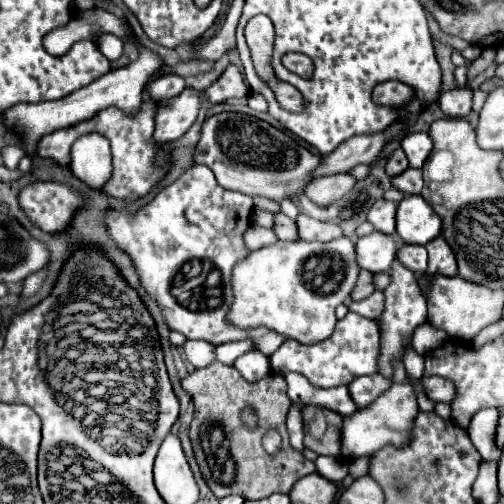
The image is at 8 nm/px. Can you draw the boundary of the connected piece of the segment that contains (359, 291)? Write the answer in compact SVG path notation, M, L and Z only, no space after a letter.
M360 270L360 276L356 280L356 288L352 290L352 300L362 300L364 296L370 296L372 292L374 292L372 274L368 270Z

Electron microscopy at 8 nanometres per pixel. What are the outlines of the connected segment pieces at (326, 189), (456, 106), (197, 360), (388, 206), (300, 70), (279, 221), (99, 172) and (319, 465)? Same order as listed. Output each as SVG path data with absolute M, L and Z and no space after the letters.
M334 174L312 180L312 184L308 184L304 194L318 206L330 206L336 200L340 200L348 190L352 190L354 184L356 180L350 174Z
M470 88L448 90L438 98L438 104L448 118L464 118L472 108L472 90Z
M186 340L182 346L186 360L194 366L194 368L202 368L214 362L214 346L202 340Z
M378 200L370 212L368 212L368 222L374 226L374 230L384 232L384 234L394 234L394 214L396 214L396 202L390 200Z
M286 54L286 56L282 58L282 64L284 64L290 72L300 74L300 76L304 76L304 78L310 78L312 72L314 72L312 60L310 60L308 56L304 56L304 54Z
M282 212L274 214L274 228L272 228L272 230L276 232L276 236L278 236L280 240L296 240L296 238L298 238L296 222L290 220L290 218L288 218L286 214L282 214Z
M86 134L72 146L72 160L68 166L72 174L90 188L104 188L112 174L108 140L100 134Z
M318 456L316 458L316 472L334 482L334 484L340 484L346 476L348 476L348 462L344 464L340 458L334 458L334 456Z

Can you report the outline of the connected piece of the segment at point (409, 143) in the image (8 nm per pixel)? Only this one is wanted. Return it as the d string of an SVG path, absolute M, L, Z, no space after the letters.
M418 132L418 134L408 134L404 136L402 140L402 148L408 156L408 162L412 168L422 168L426 158L430 156L432 152L432 140L428 134L424 132Z

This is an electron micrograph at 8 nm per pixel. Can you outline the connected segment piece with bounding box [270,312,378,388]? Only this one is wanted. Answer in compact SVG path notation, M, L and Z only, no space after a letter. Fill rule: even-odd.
M348 312L342 320L336 322L336 328L330 338L318 344L300 344L296 340L286 340L272 356L270 366L276 374L286 376L288 372L298 372L310 380L310 384L320 388L332 388L350 384L356 376L374 374L378 358L378 328L374 320L368 320L360 314Z

